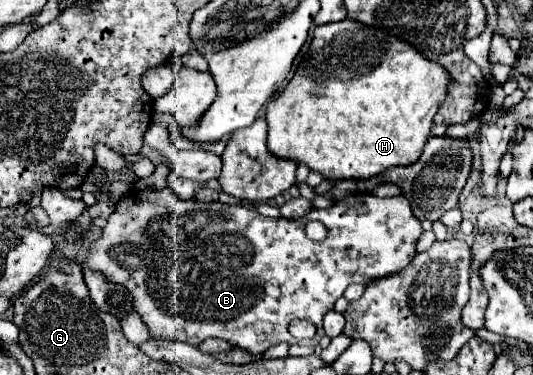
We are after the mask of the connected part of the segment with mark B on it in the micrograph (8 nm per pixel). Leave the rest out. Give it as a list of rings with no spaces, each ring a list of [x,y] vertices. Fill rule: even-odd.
[[[165,187],[161,191],[153,191],[153,189],[145,189],[145,191],[139,191],[139,193],[131,193],[135,197],[123,197],[117,205],[115,205],[115,211],[109,215],[109,221],[107,221],[107,227],[103,229],[101,237],[91,245],[89,253],[87,253],[87,259],[81,263],[81,267],[93,267],[95,271],[101,271],[107,275],[107,279],[111,279],[113,283],[119,283],[123,287],[129,289],[129,293],[133,295],[133,307],[135,311],[141,315],[143,323],[149,327],[149,333],[153,337],[161,337],[161,339],[175,339],[175,341],[183,341],[183,343],[189,343],[189,345],[197,345],[201,341],[205,341],[207,337],[217,337],[217,339],[223,339],[223,341],[229,341],[233,345],[239,345],[239,347],[245,347],[247,351],[251,351],[255,357],[265,353],[269,347],[277,345],[277,343],[289,343],[289,345],[309,345],[309,347],[315,347],[319,345],[321,337],[325,335],[323,331],[323,315],[327,311],[333,309],[335,301],[343,295],[343,291],[351,285],[351,283],[371,283],[375,279],[381,279],[381,277],[387,277],[387,275],[393,275],[393,273],[399,273],[403,271],[415,257],[415,247],[417,247],[417,241],[419,237],[423,235],[423,227],[421,227],[421,221],[413,215],[411,211],[411,205],[409,201],[403,197],[403,195],[397,195],[397,197],[375,197],[371,193],[361,193],[361,195],[349,195],[349,197],[343,197],[339,201],[335,201],[329,209],[311,209],[307,215],[303,215],[301,219],[285,219],[285,217],[265,217],[261,215],[257,209],[253,207],[243,207],[243,205],[225,205],[221,201],[213,201],[213,203],[199,203],[195,199],[179,199],[171,187]],[[309,221],[321,221],[325,227],[327,227],[327,237],[323,241],[311,241],[307,235],[305,235],[305,225]],[[293,319],[309,319],[311,323],[315,323],[317,327],[317,333],[313,339],[295,339],[291,337],[289,333],[289,323]]]

